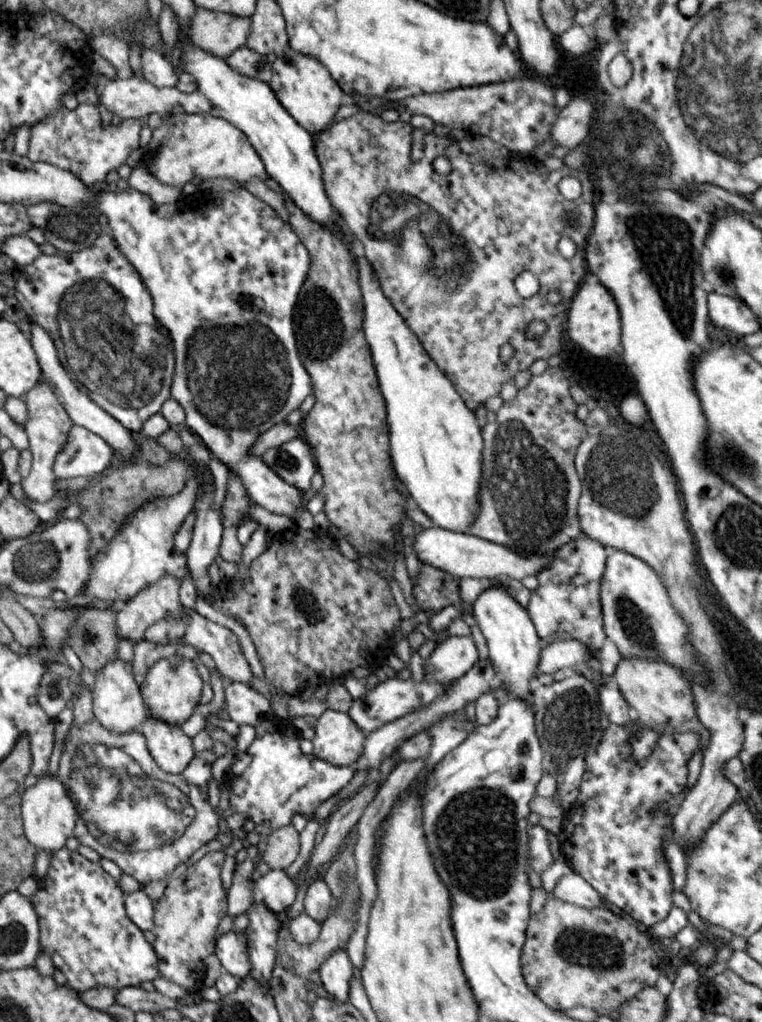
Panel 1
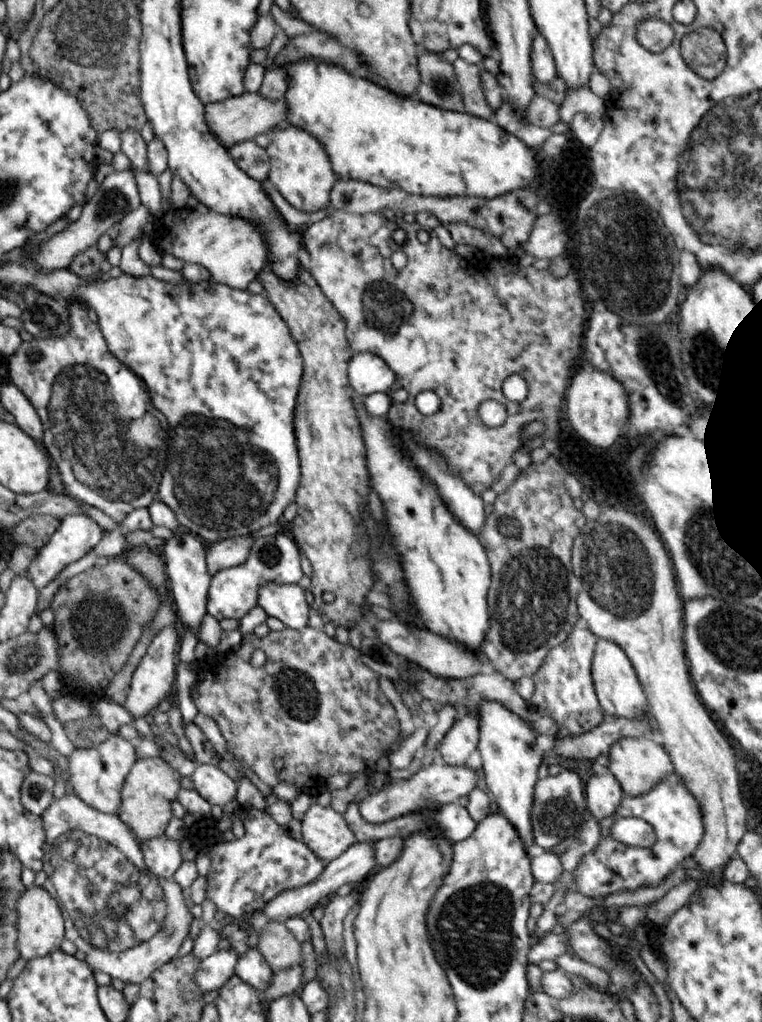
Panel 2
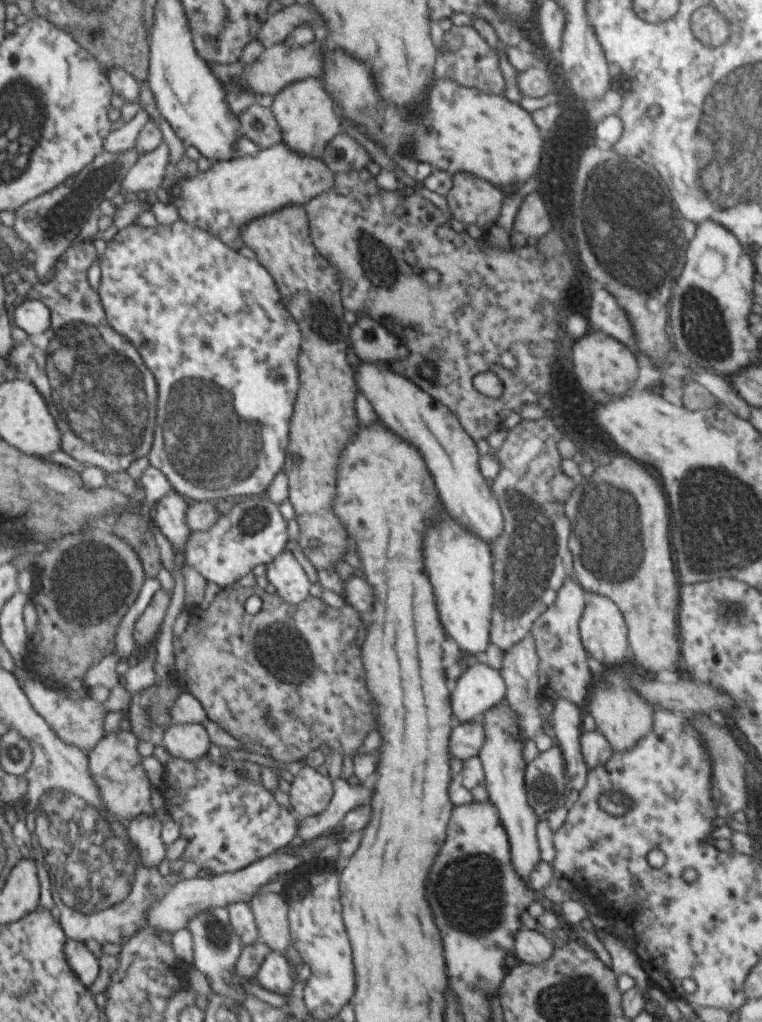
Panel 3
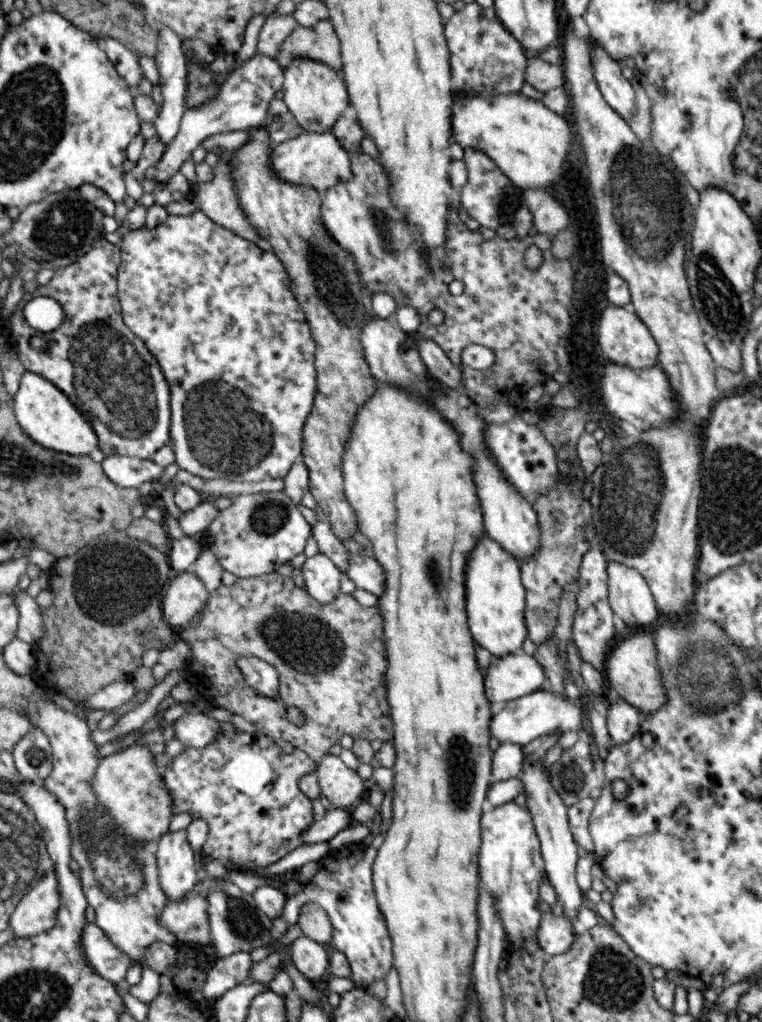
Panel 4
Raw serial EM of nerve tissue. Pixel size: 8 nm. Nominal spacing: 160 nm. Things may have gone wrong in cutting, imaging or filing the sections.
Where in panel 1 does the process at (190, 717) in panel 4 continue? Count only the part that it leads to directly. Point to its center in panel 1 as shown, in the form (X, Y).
(243, 704)

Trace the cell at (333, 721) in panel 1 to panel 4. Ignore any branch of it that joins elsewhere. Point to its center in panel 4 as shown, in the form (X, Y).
(343, 788)

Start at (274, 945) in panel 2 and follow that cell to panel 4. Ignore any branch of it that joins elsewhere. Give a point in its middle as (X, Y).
(315, 923)

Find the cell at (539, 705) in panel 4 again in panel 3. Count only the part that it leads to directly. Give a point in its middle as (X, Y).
(466, 741)

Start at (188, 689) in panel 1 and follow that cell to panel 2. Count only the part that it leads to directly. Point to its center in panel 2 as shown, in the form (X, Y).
(150, 787)

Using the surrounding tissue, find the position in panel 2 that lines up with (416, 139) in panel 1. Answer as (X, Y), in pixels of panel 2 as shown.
(418, 237)

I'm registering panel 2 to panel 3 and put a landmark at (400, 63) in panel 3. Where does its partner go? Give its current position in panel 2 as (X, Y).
(388, 96)

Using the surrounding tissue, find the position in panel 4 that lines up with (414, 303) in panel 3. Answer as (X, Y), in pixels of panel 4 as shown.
(438, 293)

